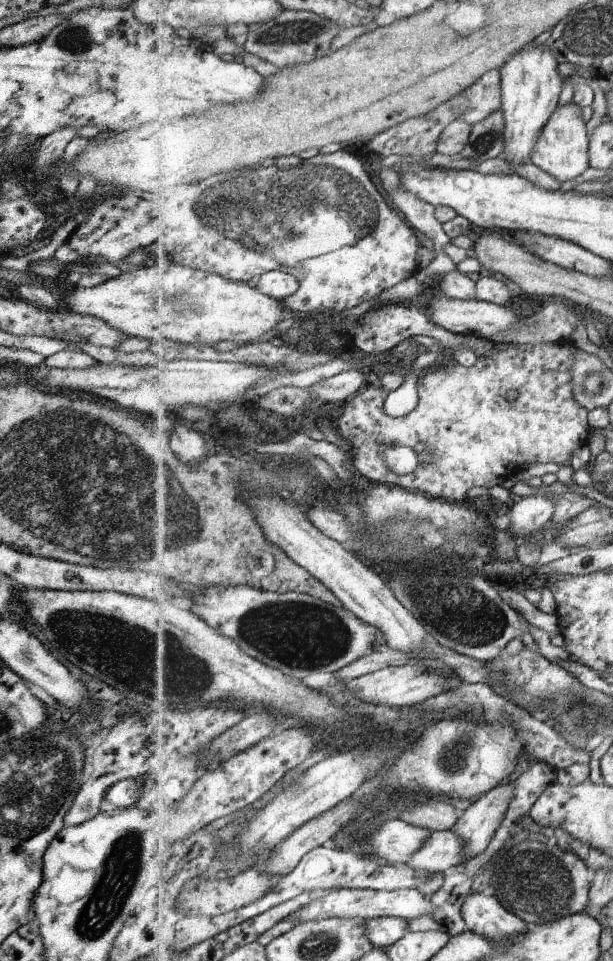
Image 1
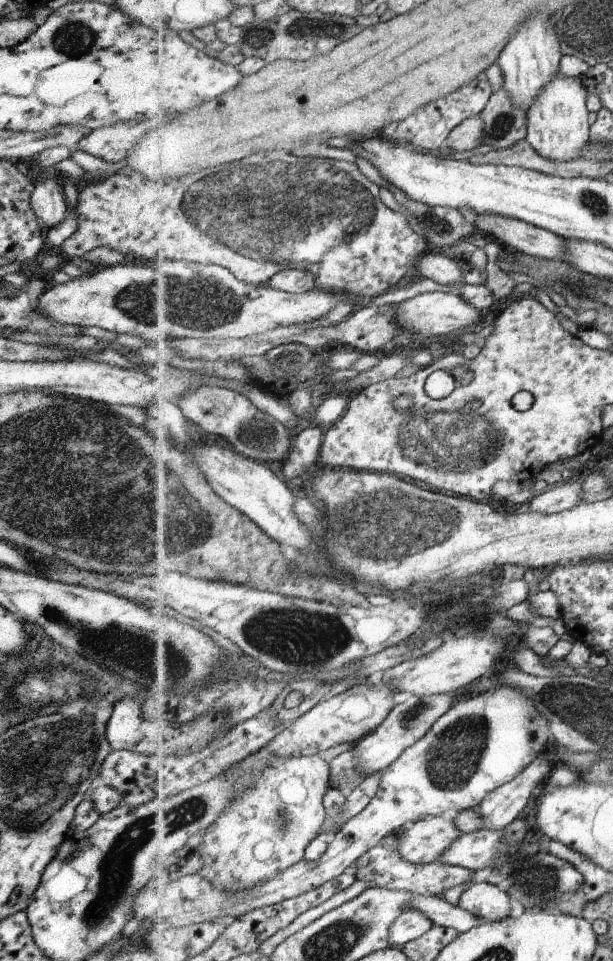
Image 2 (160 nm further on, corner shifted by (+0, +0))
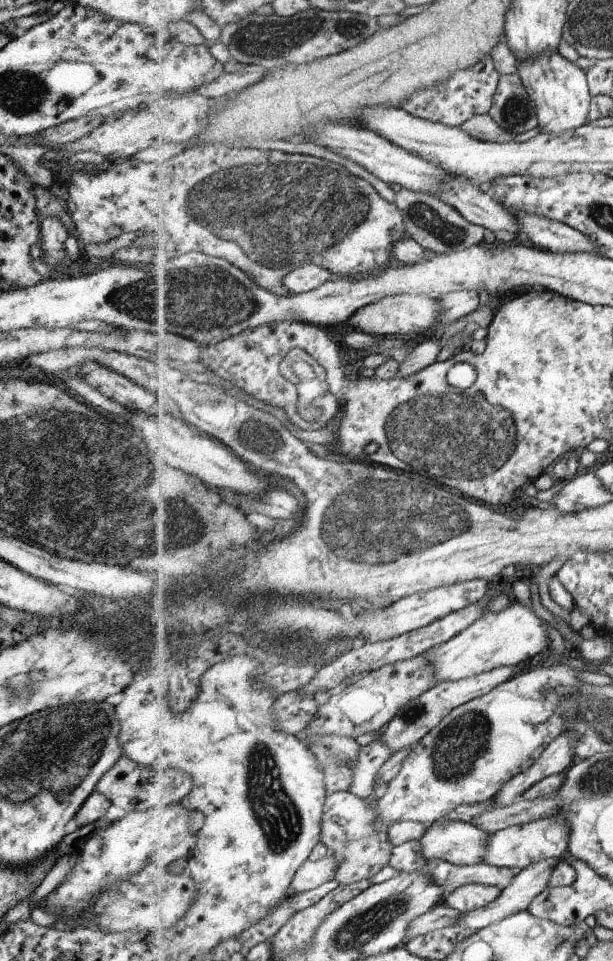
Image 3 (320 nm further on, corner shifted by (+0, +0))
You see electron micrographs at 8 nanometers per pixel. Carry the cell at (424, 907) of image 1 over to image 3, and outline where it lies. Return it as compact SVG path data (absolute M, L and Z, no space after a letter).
M567 850L563 858L559 859L556 865L541 861L540 863L525 867L517 874L513 882L503 889L498 898L491 902L490 905L484 906L482 909L475 909L474 911L461 914L458 919L458 924L465 928L479 930L502 921L511 915L527 911L531 906L531 903L534 901L534 898L537 898L538 894L551 888L552 871L555 870L555 866L559 866L559 862L563 862L563 860L571 860L571 858L573 858L573 856L570 851Z

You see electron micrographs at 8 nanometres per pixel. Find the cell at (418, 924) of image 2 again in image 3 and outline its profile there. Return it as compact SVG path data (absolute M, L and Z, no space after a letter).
M445 901L435 905L427 914L416 918L409 927L405 944L412 938L430 932L459 925L458 919L463 914L459 909L450 907Z

